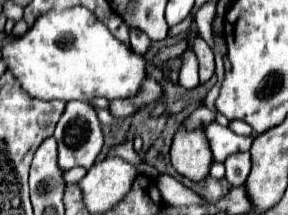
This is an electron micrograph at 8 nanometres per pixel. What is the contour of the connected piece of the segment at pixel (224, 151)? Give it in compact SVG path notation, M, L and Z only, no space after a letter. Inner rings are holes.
M219 123L209 125L205 129L211 153L213 153L213 161L217 163L225 163L225 159L233 153L241 153L241 151L249 151L253 137L241 137L235 135L229 127L221 127Z

